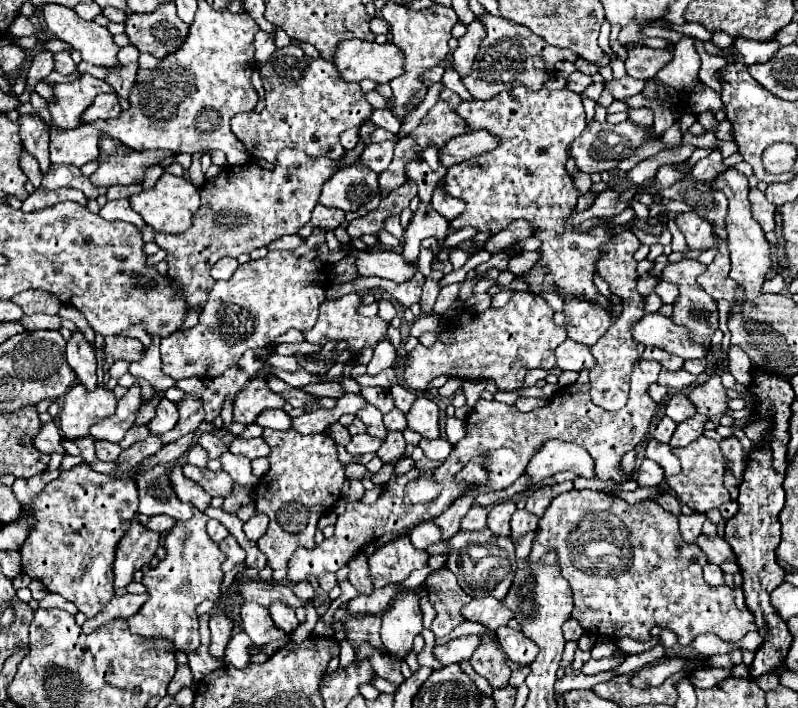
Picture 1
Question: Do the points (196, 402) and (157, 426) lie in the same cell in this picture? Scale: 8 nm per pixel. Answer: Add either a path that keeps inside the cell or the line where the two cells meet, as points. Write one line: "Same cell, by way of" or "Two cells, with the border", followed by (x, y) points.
Two cells, with the border (160, 436), (171, 431), (179, 421), (179, 411), (177, 410), (176, 403)

